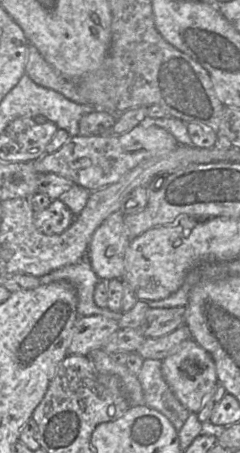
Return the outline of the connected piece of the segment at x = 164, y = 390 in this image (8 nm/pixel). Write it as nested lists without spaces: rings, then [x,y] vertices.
[[[145,359],[137,374],[142,386],[144,403],[166,416],[177,430],[186,422],[190,412],[179,402],[164,380],[162,360]]]

